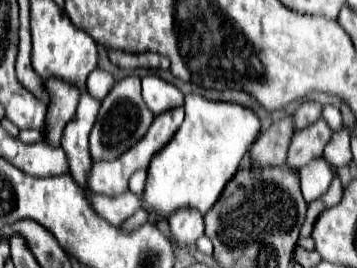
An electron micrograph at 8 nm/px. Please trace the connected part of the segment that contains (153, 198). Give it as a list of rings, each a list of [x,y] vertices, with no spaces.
[[[199,94],[185,96],[185,122],[173,136],[173,142],[153,158],[147,170],[147,188],[145,198],[137,198],[131,192],[121,196],[108,197],[95,194],[89,190],[89,198],[93,198],[93,208],[102,218],[113,226],[120,226],[135,210],[157,210],[157,214],[169,218],[181,206],[193,206],[205,214],[221,196],[227,182],[239,168],[241,158],[249,152],[261,130],[259,116],[233,102],[213,102]]]

